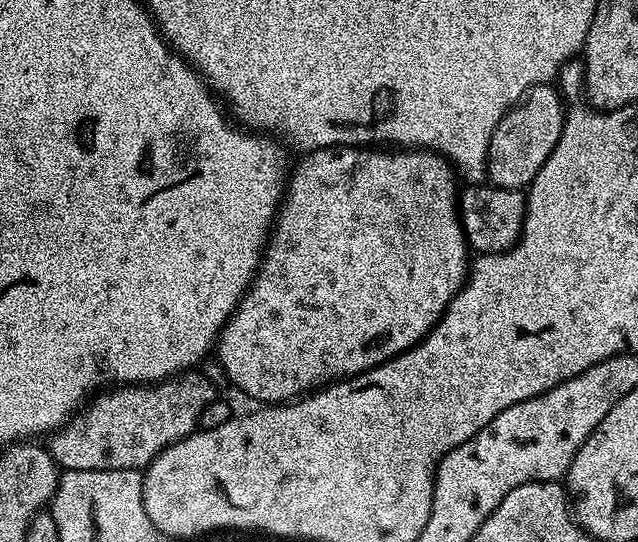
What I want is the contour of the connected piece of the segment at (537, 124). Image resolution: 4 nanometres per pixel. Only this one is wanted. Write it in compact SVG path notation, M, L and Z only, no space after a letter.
M539 84L529 89L526 96L503 115L497 130L493 130L487 151L486 179L497 188L523 190L530 186L533 178L537 178L541 166L545 166L545 158L553 154L557 138L561 138L564 115L565 101L558 87Z

